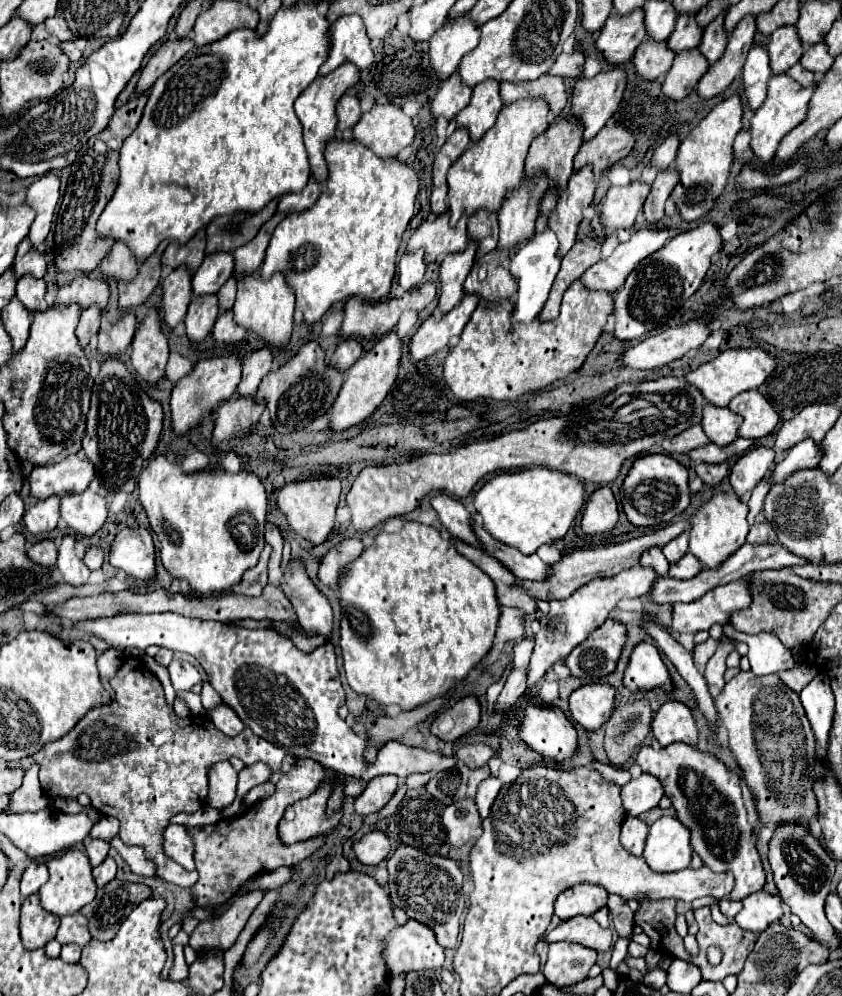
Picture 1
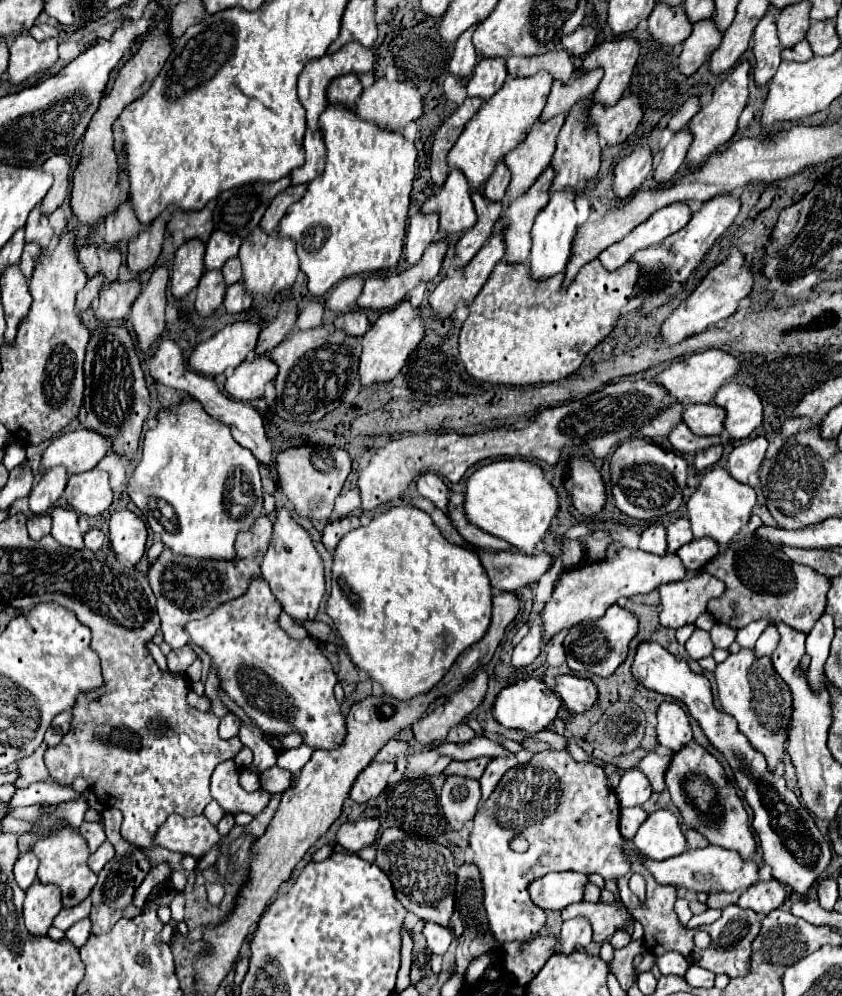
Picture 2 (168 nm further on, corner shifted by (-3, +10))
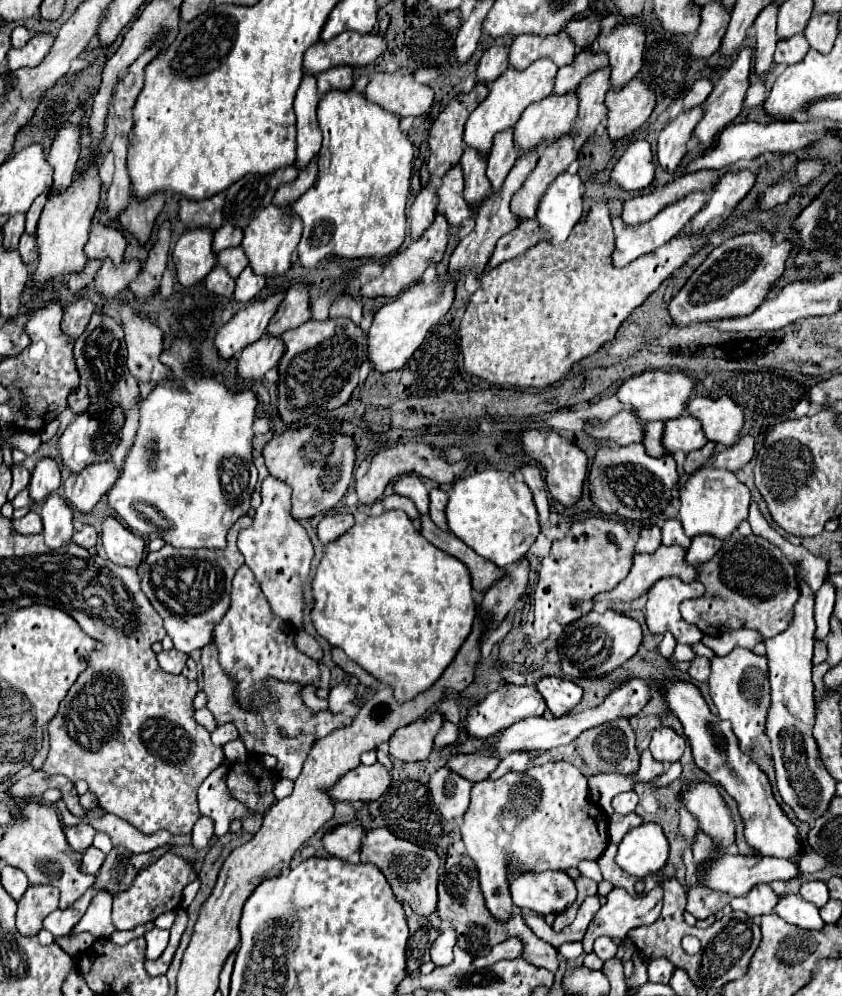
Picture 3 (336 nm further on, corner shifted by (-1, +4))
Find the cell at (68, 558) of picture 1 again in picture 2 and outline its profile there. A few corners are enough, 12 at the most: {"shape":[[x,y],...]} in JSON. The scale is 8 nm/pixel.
{"shape":[[51,511],[51,535],[65,547],[83,549],[77,513]]}

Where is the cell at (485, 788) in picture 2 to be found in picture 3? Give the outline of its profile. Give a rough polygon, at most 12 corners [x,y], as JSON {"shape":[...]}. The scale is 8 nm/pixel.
{"shape":[[537,751],[511,753],[489,779],[499,779],[509,771],[525,771],[533,761]]}

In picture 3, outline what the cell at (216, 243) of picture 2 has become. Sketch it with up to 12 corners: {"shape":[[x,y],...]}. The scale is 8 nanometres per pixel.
{"shape":[[223,225],[213,235],[213,253],[237,247],[243,231]]}

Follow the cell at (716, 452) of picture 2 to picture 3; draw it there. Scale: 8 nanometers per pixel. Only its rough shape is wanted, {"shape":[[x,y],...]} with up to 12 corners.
{"shape":[[715,443],[693,451],[685,459],[685,473],[693,473],[703,467],[713,451]]}

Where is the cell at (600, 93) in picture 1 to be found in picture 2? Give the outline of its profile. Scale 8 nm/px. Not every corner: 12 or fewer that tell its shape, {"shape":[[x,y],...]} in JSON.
{"shape":[[603,41],[583,71],[603,67],[595,103],[615,105],[629,87],[639,43]]}

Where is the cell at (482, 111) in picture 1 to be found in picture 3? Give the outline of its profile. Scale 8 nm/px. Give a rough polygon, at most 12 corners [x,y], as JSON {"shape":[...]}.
{"shape":[[491,47],[477,65],[477,83],[493,83],[509,67],[507,49]]}

